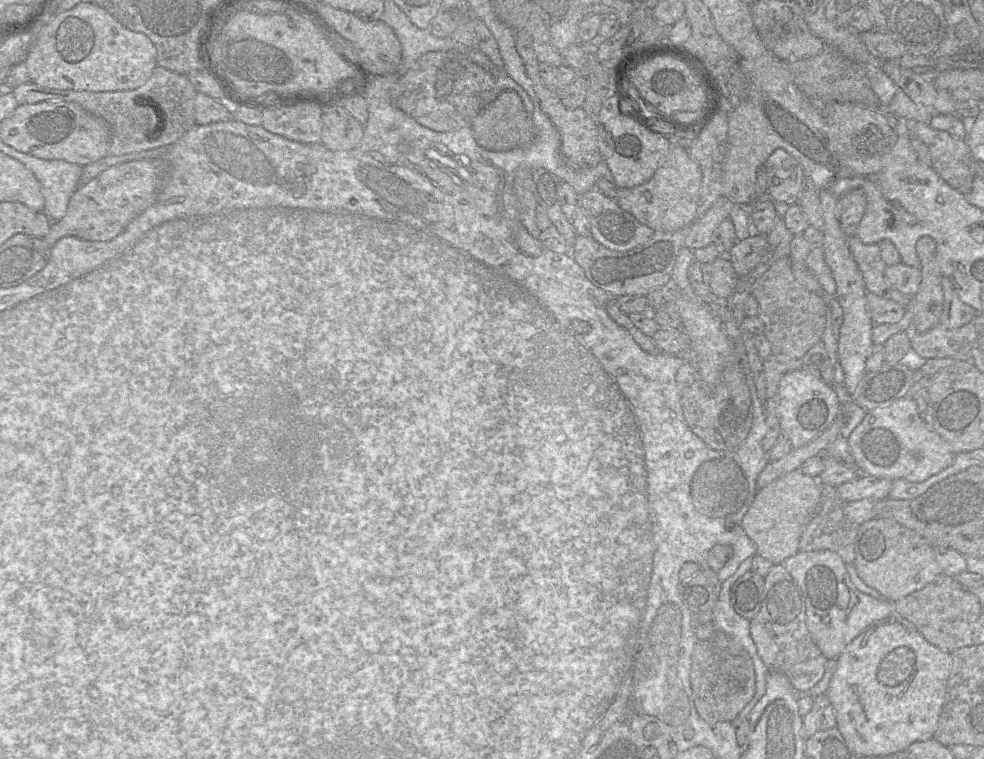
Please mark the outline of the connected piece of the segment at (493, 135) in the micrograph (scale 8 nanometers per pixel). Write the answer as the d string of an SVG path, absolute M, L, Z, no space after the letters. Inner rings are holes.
M504 90L474 118L471 124L477 144L490 151L509 151L526 147L534 140L536 128L525 110L521 97L513 90Z

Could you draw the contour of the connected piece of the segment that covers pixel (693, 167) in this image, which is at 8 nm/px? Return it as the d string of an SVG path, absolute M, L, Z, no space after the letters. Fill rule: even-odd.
M672 145L653 176L645 183L632 188L618 188L616 201L626 212L654 231L677 231L696 220L702 171L690 158L686 148Z

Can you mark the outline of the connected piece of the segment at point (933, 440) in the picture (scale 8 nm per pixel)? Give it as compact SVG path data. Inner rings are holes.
M903 397L867 412L848 437L848 443L861 474L922 482L950 466L955 453L921 419L916 402Z

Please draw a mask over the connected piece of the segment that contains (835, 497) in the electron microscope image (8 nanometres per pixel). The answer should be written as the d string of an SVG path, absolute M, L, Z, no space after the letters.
M821 483L820 507L803 530L799 543L799 551L830 550L837 553L845 564L854 563L855 540L859 525L851 522L845 516L843 511L844 504L845 502L839 497L836 487Z

